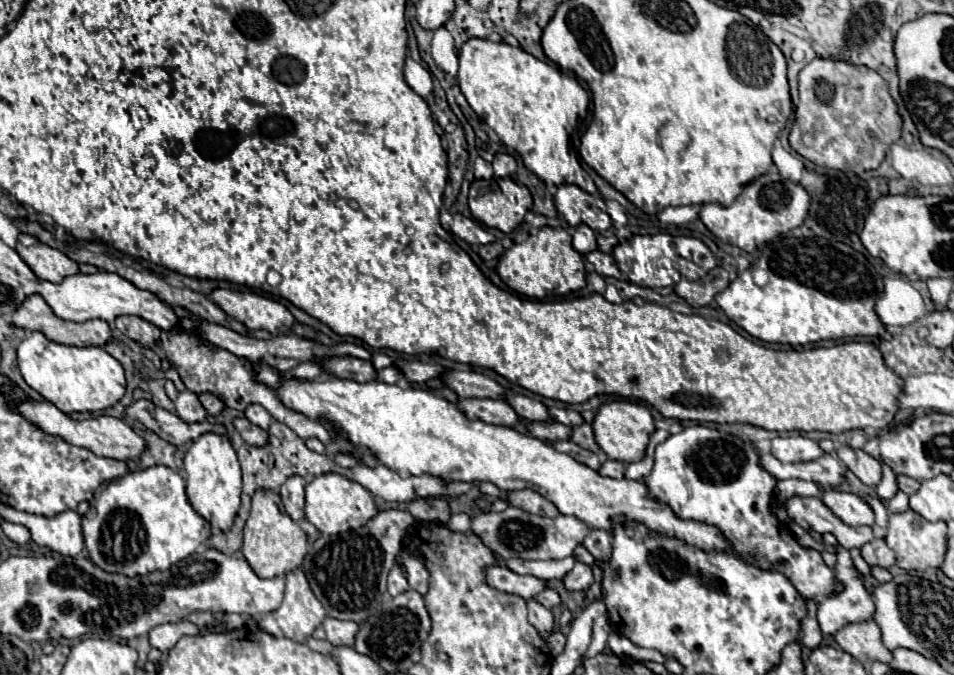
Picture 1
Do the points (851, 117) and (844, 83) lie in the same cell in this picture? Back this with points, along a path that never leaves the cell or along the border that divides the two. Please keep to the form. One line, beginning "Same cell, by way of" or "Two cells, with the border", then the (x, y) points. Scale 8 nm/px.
Same cell, by way of (850, 107)

